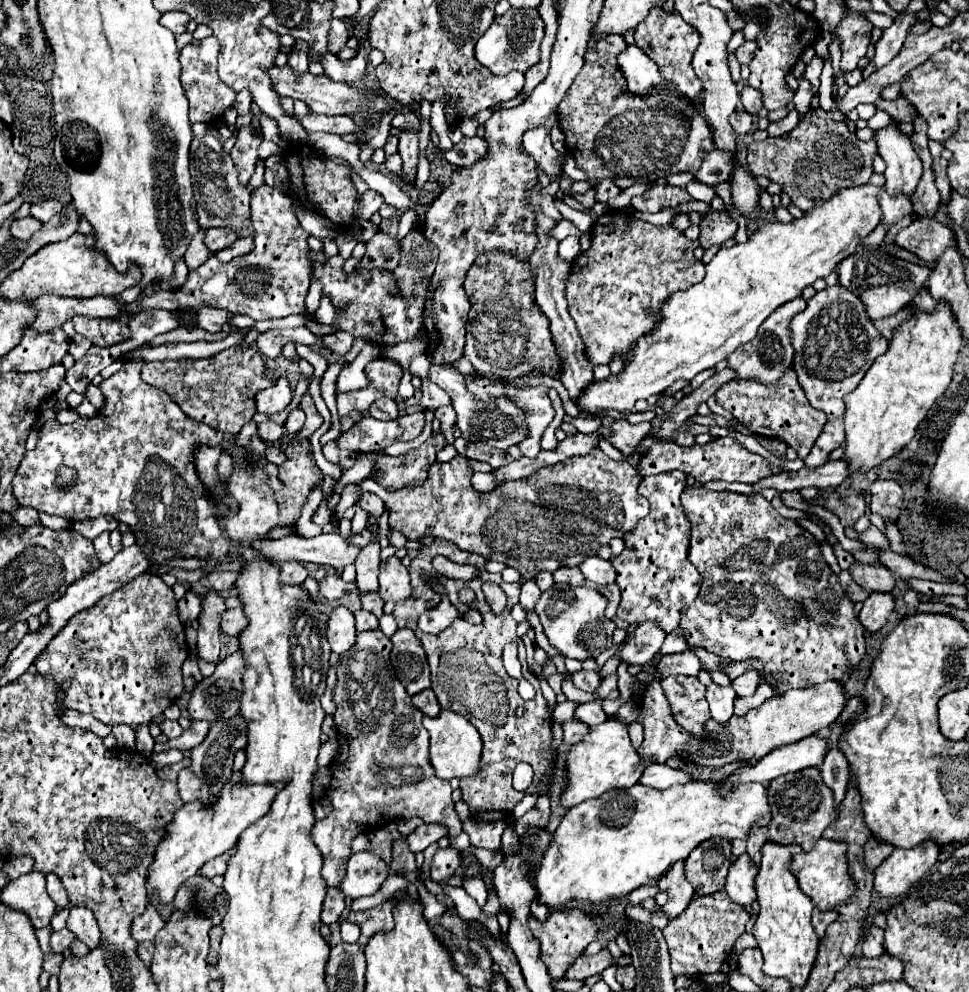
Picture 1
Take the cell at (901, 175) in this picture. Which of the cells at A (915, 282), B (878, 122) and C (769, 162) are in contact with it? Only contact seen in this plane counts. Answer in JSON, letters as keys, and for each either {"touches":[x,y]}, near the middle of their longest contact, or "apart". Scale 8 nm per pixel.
{"A":"apart","B":{"touches":[884,127]},"C":{"touches":[876,145]}}

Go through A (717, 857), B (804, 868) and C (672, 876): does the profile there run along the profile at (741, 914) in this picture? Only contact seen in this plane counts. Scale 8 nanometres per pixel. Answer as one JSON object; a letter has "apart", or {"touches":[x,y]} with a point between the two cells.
{"A":{"touches":[709,894]},"B":"apart","C":{"touches":[684,910]}}

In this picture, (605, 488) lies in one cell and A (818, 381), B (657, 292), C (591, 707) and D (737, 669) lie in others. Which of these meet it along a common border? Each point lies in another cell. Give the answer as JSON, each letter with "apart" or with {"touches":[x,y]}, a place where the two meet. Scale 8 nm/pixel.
{"A":"apart","B":"apart","C":"apart","D":"apart"}

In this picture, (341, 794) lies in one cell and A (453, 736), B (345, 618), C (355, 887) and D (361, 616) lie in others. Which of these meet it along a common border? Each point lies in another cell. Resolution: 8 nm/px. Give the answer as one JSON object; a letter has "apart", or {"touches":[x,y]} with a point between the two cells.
{"A":{"touches":[428,740]},"B":{"touches":[352,646]},"C":{"touches":[346,869]},"D":{"touches":[367,630]}}

